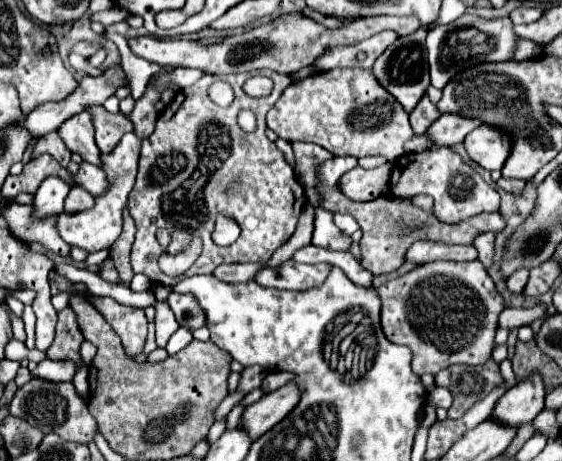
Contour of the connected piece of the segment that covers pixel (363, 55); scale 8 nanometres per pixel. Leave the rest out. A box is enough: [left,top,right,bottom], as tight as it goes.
[313,32,397,70]

